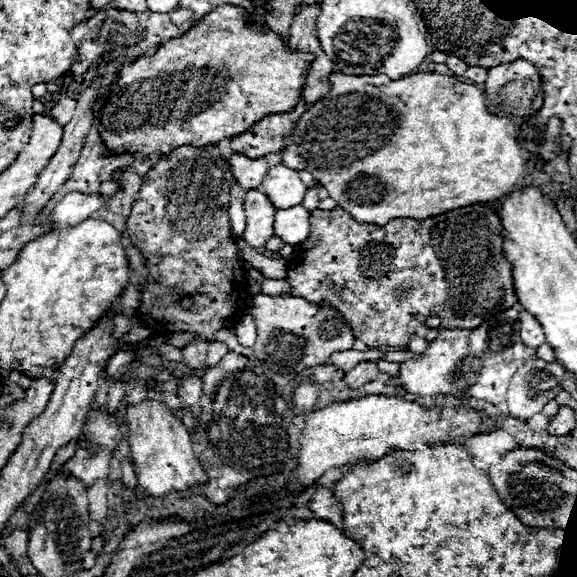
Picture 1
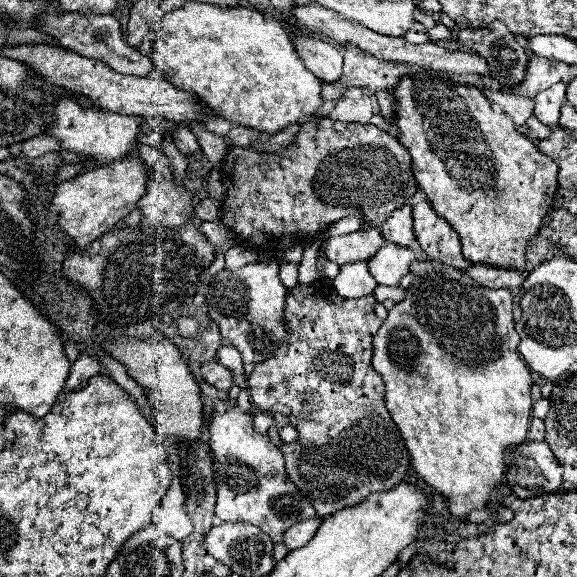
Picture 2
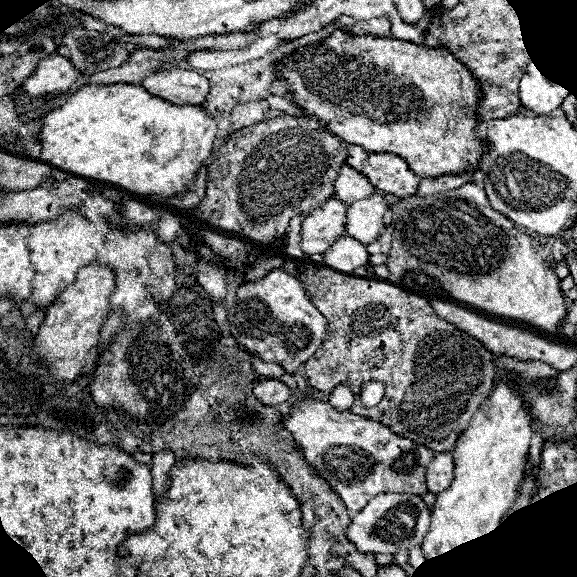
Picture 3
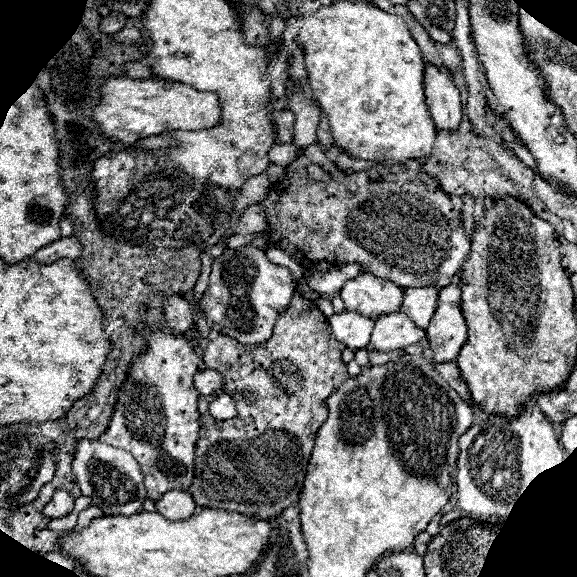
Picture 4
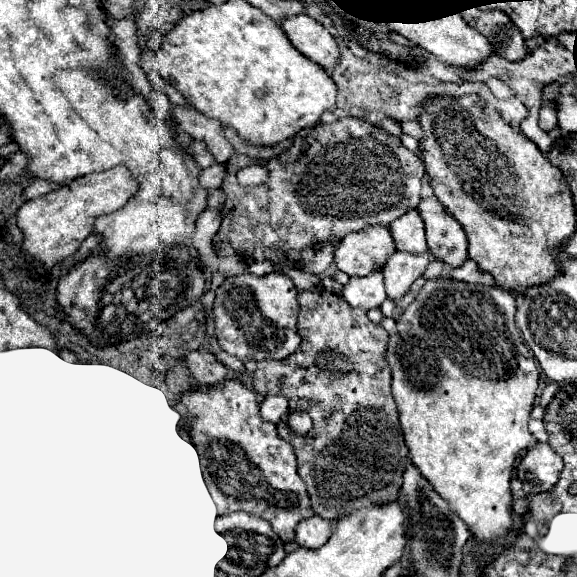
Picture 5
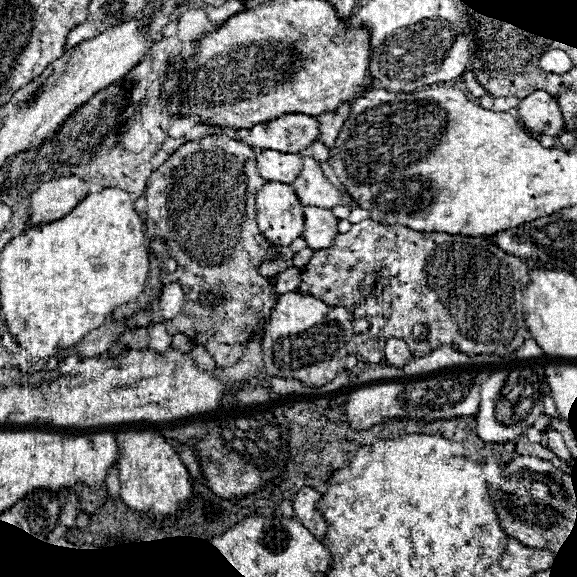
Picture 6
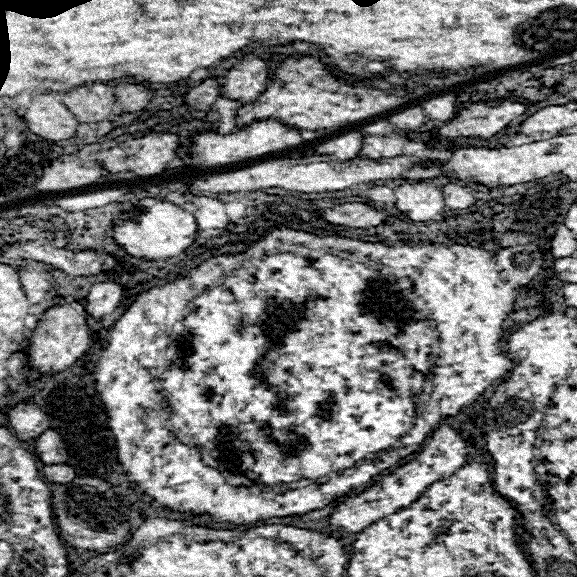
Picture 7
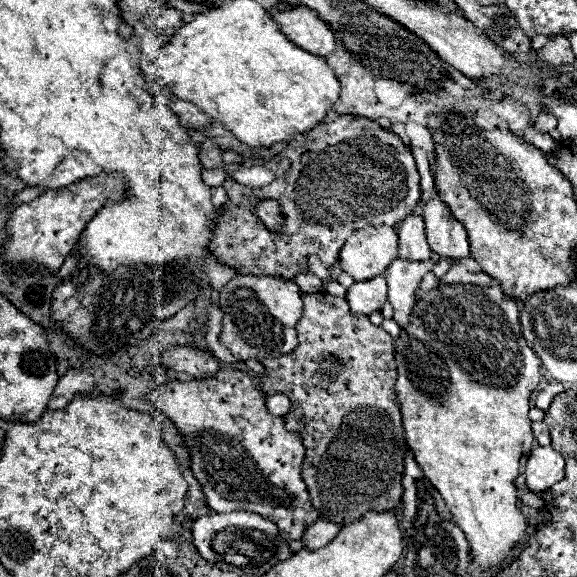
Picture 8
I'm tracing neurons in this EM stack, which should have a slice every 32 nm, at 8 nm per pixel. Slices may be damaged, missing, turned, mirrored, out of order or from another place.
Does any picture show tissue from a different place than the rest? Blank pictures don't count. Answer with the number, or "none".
7

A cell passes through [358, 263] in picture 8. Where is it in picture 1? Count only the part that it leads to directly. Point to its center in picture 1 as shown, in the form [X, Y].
[259, 226]

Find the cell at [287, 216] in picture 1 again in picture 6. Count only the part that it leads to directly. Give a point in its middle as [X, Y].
[320, 230]

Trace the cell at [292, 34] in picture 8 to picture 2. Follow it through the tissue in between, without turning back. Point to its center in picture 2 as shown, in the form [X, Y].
[326, 62]

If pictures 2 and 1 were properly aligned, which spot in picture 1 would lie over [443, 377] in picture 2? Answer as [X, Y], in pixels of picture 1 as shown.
[406, 155]

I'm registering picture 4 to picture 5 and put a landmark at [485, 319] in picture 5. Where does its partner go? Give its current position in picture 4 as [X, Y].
[437, 420]

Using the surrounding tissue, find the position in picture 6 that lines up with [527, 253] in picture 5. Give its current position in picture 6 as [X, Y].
[333, 61]

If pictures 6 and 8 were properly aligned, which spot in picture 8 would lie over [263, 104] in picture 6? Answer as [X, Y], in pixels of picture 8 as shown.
[463, 201]

